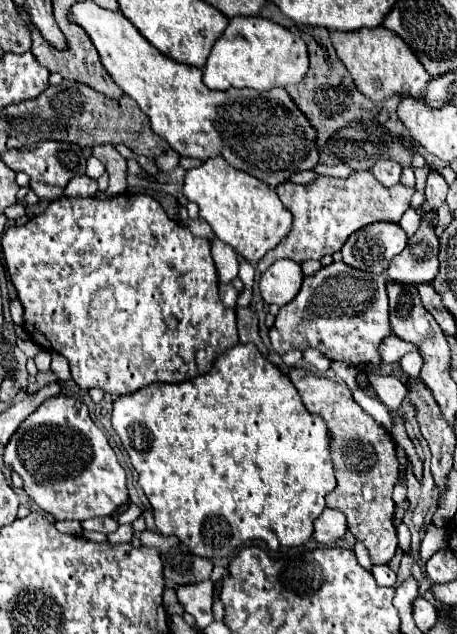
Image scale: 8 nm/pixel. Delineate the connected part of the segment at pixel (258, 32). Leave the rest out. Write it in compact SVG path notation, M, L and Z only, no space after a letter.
M234 16L204 64L204 84L212 90L252 88L266 92L276 86L292 86L300 82L306 72L308 48L300 36L266 18Z

